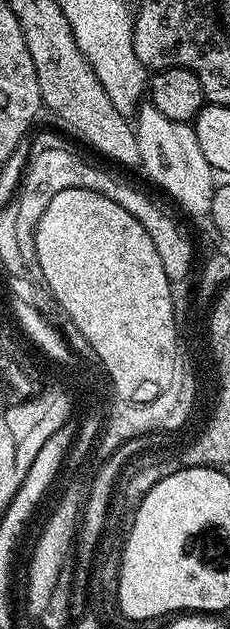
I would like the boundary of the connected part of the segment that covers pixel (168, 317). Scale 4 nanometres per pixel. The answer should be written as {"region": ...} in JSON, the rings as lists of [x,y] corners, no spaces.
{"region":[[[64,188],[64,192],[52,196],[52,204],[44,208],[34,239],[36,260],[47,289],[71,317],[71,327],[78,329],[83,340],[94,349],[94,358],[111,378],[113,390],[122,390],[126,398],[154,398],[154,394],[170,382],[176,299],[166,290],[168,283],[160,265],[160,255],[140,220],[120,208],[120,204],[108,200],[108,196],[100,196],[100,192],[88,188]]]}

